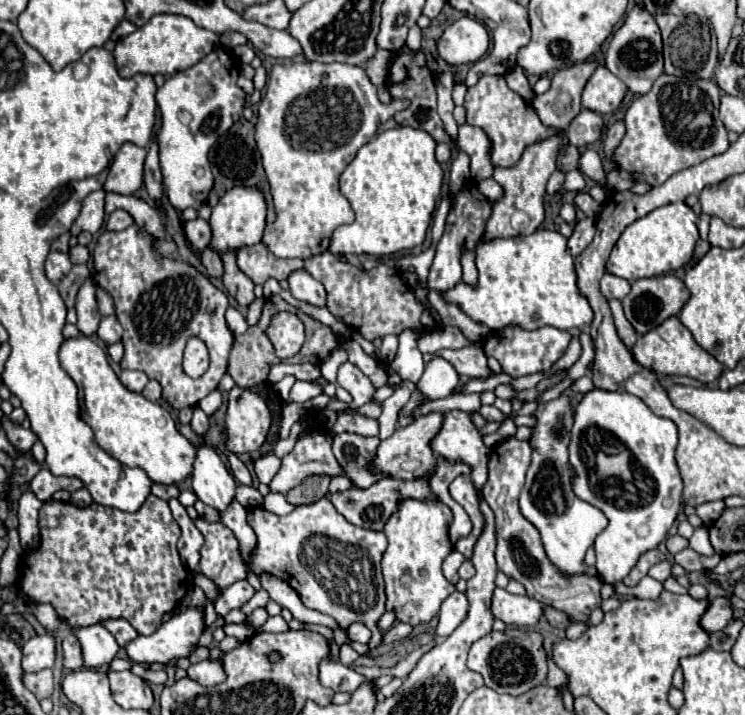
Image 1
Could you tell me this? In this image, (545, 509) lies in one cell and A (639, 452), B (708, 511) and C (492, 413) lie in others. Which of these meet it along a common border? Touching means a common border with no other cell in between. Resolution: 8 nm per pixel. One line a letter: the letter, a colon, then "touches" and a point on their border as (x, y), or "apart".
A: touches (571, 482)
B: apart
C: apart

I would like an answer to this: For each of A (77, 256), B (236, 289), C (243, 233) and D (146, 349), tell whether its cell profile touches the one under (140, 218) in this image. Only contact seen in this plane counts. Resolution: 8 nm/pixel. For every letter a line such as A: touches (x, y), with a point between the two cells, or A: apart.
A: apart
B: apart
C: apart
D: touches (146, 231)

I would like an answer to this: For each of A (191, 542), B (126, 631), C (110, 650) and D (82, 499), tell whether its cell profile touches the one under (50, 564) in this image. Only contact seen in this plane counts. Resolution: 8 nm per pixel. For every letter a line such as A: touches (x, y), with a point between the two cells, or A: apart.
A: touches (178, 539)
B: touches (123, 619)
C: touches (88, 625)
D: touches (78, 505)

